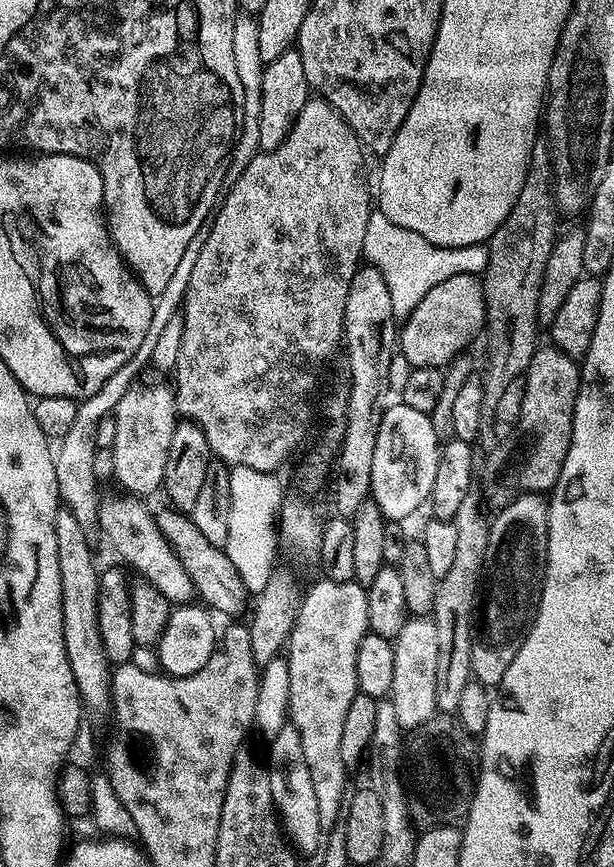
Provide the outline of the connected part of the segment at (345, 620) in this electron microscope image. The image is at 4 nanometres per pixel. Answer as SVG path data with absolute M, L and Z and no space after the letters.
M325 578L318 579L316 585L305 591L304 601L300 604L294 630L288 639L286 659L290 670L290 698L288 699L288 718L302 740L303 753L306 754L307 769L314 782L315 799L318 802L318 815L324 830L331 830L340 820L338 808L343 800L344 787L349 785L349 765L342 762L342 721L350 710L358 691L356 686L356 659L358 642L362 642L368 630L366 614L365 585L357 584L355 579L334 582Z

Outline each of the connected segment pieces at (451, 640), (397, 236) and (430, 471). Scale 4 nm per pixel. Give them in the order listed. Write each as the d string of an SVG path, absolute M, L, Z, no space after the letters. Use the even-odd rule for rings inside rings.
M469 494L462 498L458 514L451 520L456 531L455 553L450 571L435 581L430 618L438 630L436 709L443 715L453 715L465 687L471 681L470 650L472 649L472 611L476 609L476 594L480 590L480 575L484 569L488 545L489 521L480 513L481 501Z
M378 210L372 211L366 222L366 238L364 239L363 259L371 267L377 268L386 278L386 286L390 290L390 306L398 318L406 318L434 290L446 282L446 278L454 278L454 274L483 273L488 261L488 250L484 244L462 246L461 248L443 248L437 244L426 242L422 234L414 234L414 230L406 230L406 226L398 226L386 218Z
M396 402L393 408L385 407L380 417L378 430L378 443L374 445L374 471L370 473L372 490L370 498L382 510L385 521L407 521L407 516L412 516L420 507L429 503L434 486L434 474L438 471L438 458L442 442L438 434L434 434L431 415L422 410L413 410L403 402Z

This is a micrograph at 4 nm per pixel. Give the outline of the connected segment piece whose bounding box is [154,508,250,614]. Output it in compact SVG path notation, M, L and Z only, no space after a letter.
M173 508L166 510L156 510L154 517L156 524L163 535L163 538L169 542L173 552L182 562L184 570L194 586L194 591L199 601L211 611L218 611L224 614L238 614L243 609L247 609L250 594L245 590L245 583L238 575L238 570L223 549L211 545L203 533L201 533L192 520L192 518L183 512Z

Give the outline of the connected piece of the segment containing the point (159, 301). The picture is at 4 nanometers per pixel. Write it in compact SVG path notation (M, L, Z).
M182 254L181 261L178 262L177 269L174 270L168 285L162 290L162 294L155 297L149 329L146 330L146 335L142 338L138 350L102 384L94 395L88 396L77 405L74 423L57 447L59 450L55 453L55 478L58 480L61 503L74 514L86 540L93 545L102 536L102 503L100 504L96 492L98 482L94 478L94 457L98 450L95 435L98 434L98 425L102 422L102 418L111 415L116 410L123 395L137 383L140 378L138 376L143 371L147 371L150 357L154 354L155 346L159 341L159 335L162 334L170 319L179 315L183 307L186 287L189 286L191 271L194 270L197 259Z

